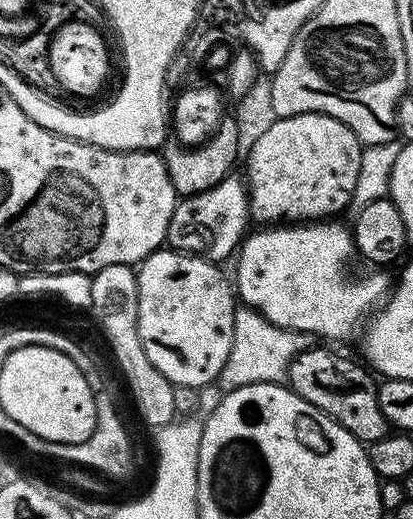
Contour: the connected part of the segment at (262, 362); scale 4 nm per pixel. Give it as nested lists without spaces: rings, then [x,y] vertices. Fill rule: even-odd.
[[[244,305],[235,310],[233,337],[229,359],[217,378],[218,386],[224,392],[240,389],[241,386],[256,385],[257,382],[282,382],[287,376],[293,358],[311,343],[308,334],[279,328],[265,320],[255,309]]]

